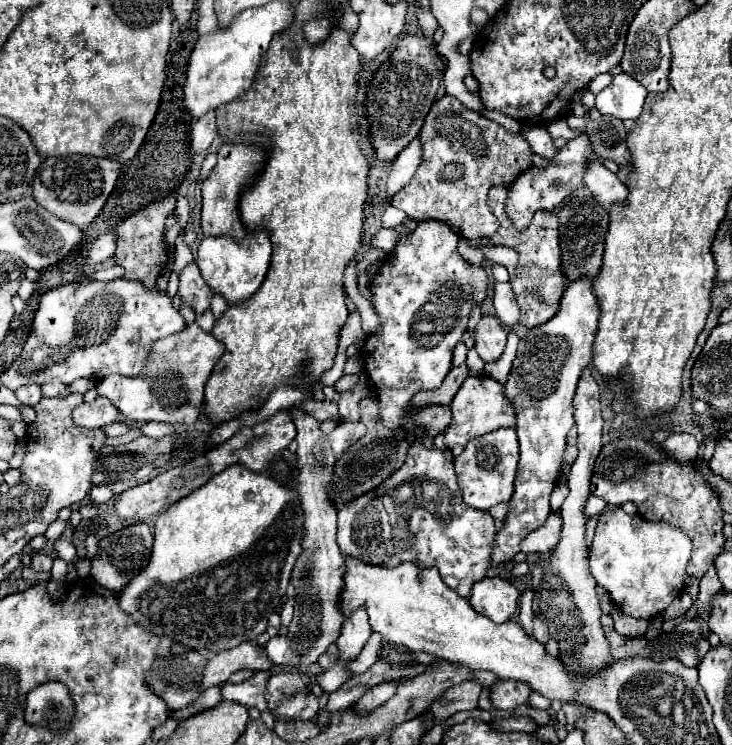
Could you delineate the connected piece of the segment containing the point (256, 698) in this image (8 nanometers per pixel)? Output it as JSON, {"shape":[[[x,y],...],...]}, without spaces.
{"shape":[[[258,670],[258,672],[254,672],[254,676],[250,676],[248,680],[240,682],[240,684],[230,684],[230,682],[222,684],[222,698],[238,702],[246,708],[264,710],[264,706],[266,706],[264,692],[266,692],[266,684],[268,684],[270,676],[272,676],[270,672]]]}

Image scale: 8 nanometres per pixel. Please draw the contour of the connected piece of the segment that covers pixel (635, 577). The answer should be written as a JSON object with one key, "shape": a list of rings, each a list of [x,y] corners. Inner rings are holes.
{"shape":[[[612,508],[598,516],[596,534],[588,548],[590,574],[610,594],[620,612],[650,620],[682,592],[690,550],[688,536],[676,524],[650,522],[638,514],[628,516],[622,508]]]}

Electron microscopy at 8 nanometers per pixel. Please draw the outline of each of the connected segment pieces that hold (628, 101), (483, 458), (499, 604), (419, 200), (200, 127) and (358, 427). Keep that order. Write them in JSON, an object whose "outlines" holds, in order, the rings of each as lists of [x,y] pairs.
{"outlines":[[[[616,74],[612,84],[596,96],[596,108],[600,114],[616,116],[620,120],[636,120],[642,114],[646,100],[646,88],[630,74]]],[[[500,428],[496,432],[490,432],[488,436],[470,440],[464,452],[458,458],[454,458],[454,466],[464,504],[478,510],[490,510],[500,502],[508,502],[514,494],[514,478],[518,466],[516,432],[510,428]]],[[[484,578],[474,584],[470,604],[476,612],[488,616],[494,622],[508,622],[516,614],[520,592],[510,580]]],[[[444,94],[432,104],[428,116],[424,118],[418,138],[422,142],[422,162],[416,174],[412,176],[410,184],[406,184],[400,192],[396,192],[390,204],[394,208],[404,210],[406,216],[416,222],[442,220],[462,238],[478,240],[496,234],[500,222],[488,208],[488,190],[492,186],[508,188],[526,168],[532,166],[532,150],[528,148],[528,144],[524,144],[520,136],[508,132],[500,124],[484,118],[482,114],[468,110],[462,102],[458,102],[454,96],[448,94]]],[[[208,112],[208,116],[192,124],[192,134],[190,134],[192,154],[206,152],[212,146],[214,138],[216,138],[216,118],[214,118],[214,112]]],[[[340,422],[328,436],[334,454],[340,456],[340,452],[344,452],[356,440],[360,440],[360,436],[364,436],[364,432],[366,432],[366,426],[362,422]]]]}

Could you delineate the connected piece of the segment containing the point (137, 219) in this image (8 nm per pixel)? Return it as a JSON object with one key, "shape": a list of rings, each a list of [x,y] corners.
{"shape":[[[170,194],[168,198],[160,202],[152,202],[146,208],[134,212],[130,218],[122,222],[122,226],[116,228],[116,252],[114,252],[114,262],[124,268],[124,278],[128,280],[138,280],[146,288],[156,288],[156,278],[168,264],[168,250],[164,244],[164,220],[166,216],[172,214],[176,208],[176,198]]]}

